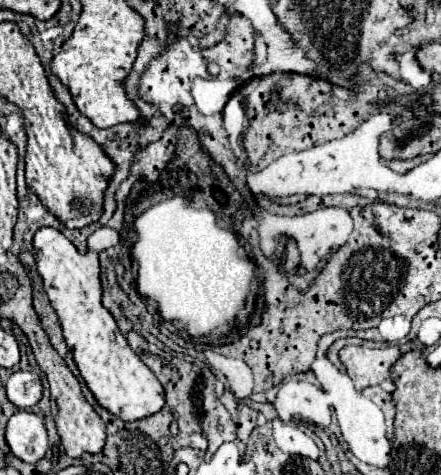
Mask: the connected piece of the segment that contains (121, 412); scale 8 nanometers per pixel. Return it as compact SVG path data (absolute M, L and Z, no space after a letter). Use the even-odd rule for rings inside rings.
M39 228L33 236L33 252L43 288L57 310L65 342L95 400L113 416L133 422L159 412L165 392L155 374L129 348L111 312L101 304L101 266L97 254L81 254L75 244L55 228Z

